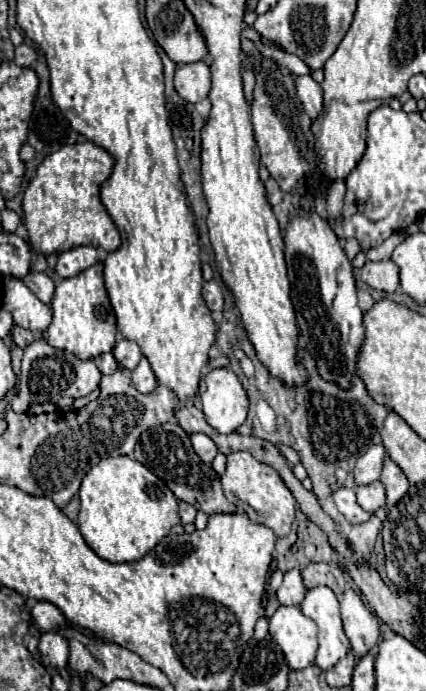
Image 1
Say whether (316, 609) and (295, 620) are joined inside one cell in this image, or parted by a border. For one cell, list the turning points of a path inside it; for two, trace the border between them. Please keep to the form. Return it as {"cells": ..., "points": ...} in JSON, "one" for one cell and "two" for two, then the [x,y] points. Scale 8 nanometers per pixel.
{"cells":"two","points":[[299,606],[302,614],[311,618],[317,626],[318,647],[314,663]]}

